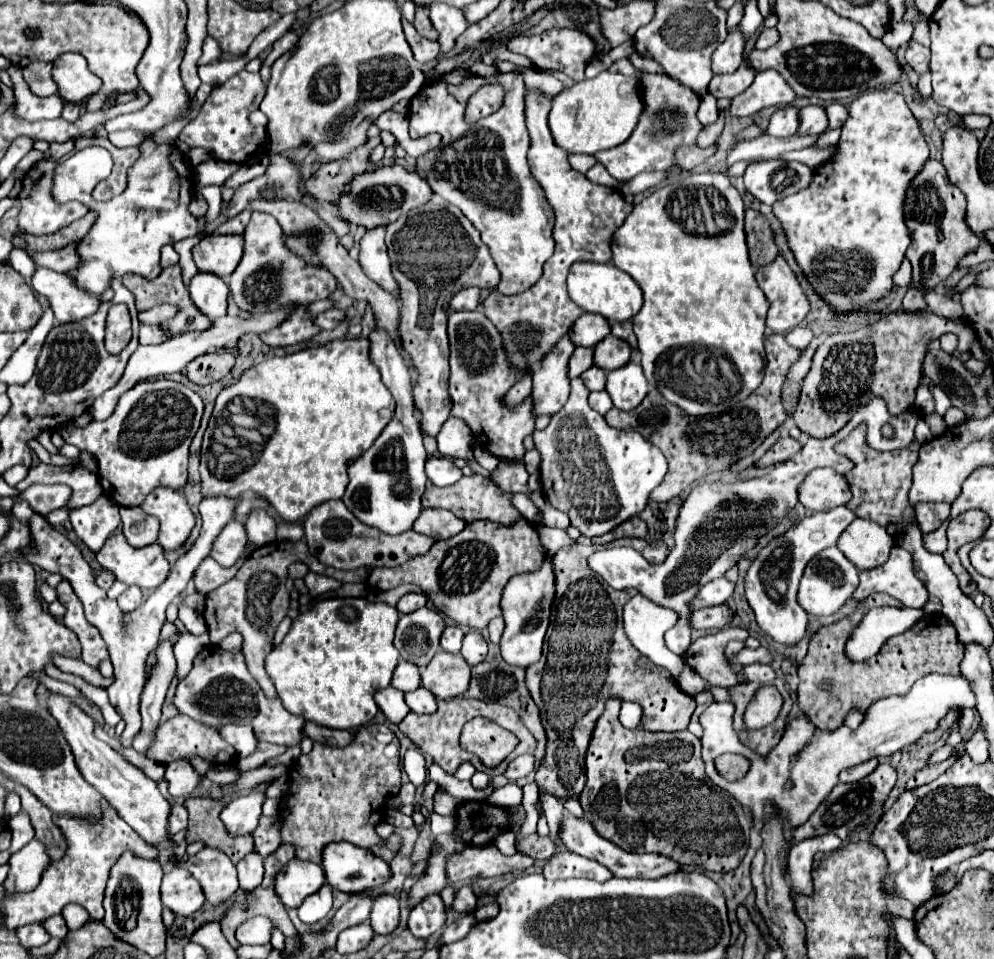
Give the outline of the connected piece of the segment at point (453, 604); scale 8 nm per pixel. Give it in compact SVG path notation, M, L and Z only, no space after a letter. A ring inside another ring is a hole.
M489 520L471 522L447 540L437 540L423 556L415 556L395 568L373 568L367 584L379 590L391 590L401 584L417 584L439 612L465 624L473 630L487 628L489 620L501 614L501 592L509 578L523 572L533 572L543 564L545 548L539 542L537 530L527 520L515 524L495 524Z

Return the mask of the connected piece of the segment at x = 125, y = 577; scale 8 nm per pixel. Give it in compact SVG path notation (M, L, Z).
M121 532L107 538L105 546L97 554L97 562L101 568L113 572L117 580L147 590L157 588L171 570L163 556L163 548L157 542L147 548L133 548Z

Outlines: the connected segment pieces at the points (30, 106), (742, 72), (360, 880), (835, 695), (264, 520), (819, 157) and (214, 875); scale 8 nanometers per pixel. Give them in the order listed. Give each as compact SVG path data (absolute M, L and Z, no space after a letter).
M9 66L9 76L13 80L13 92L17 100L17 116L25 120L43 120L43 118L59 118L63 110L63 100L59 96L39 98L31 94L29 86L21 76L21 68Z
M743 60L743 64L735 70L735 74L715 74L713 80L709 82L709 94L713 94L717 100L719 98L733 98L743 92L753 82L755 68L751 66L749 60Z
M335 842L323 848L323 870L329 886L349 894L367 892L391 876L387 862L371 850L347 842Z
M865 600L859 604L857 616L847 616L835 624L823 626L815 632L809 652L803 658L803 662L797 668L799 674L799 690L797 690L797 704L801 712L815 724L819 730L835 730L839 724L843 724L845 714L855 702L863 702L863 712L877 700L893 696L893 694L907 694L911 690L911 684L931 673L933 668L941 672L941 666L959 668L963 658L963 644L957 640L953 624L943 614L929 614L923 616L913 628L909 628L905 634L895 636L887 646L879 650L873 660L853 664L845 658L845 642L849 640L853 632L855 618L863 616L863 612L869 608L871 600Z
M251 510L247 522L245 522L245 530L249 540L261 548L265 544L271 544L275 540L275 518L265 512L265 510Z
M805 148L805 150L797 150L797 152L787 152L787 156L779 156L777 160L799 160L799 162L805 162L809 164L811 168L817 168L821 162L827 162L833 154L833 148L829 150L813 150L813 148Z
M201 848L195 856L183 862L183 868L187 868L201 882L205 898L215 906L225 902L239 888L235 864L229 856L223 856L219 848Z

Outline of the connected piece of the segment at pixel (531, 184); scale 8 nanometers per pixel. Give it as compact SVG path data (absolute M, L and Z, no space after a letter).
M517 72L501 74L495 82L505 90L503 106L475 124L465 122L465 108L471 92L463 88L463 82L459 86L445 82L429 84L423 90L421 102L409 108L409 134L413 138L431 132L441 134L439 148L419 156L415 170L427 178L435 194L457 206L481 232L501 272L497 290L505 296L513 296L525 292L541 278L543 264L553 254L555 240L551 232L555 216L527 164L529 132L523 114L523 98L527 94L523 76Z

